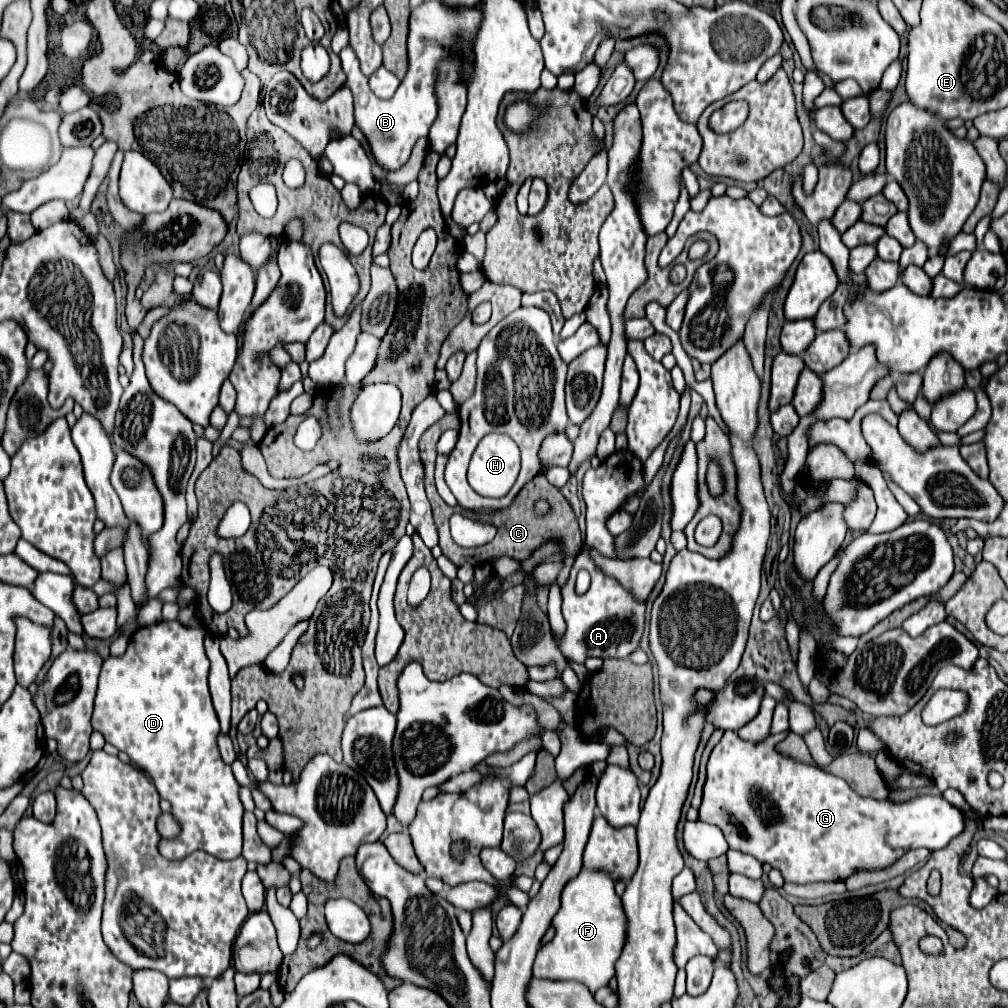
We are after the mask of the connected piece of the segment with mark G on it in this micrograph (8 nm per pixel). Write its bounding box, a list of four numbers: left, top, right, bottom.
[700,730,964,884]

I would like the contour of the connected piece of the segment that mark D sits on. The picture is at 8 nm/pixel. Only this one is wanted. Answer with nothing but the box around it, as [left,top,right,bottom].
[92,620,244,860]

